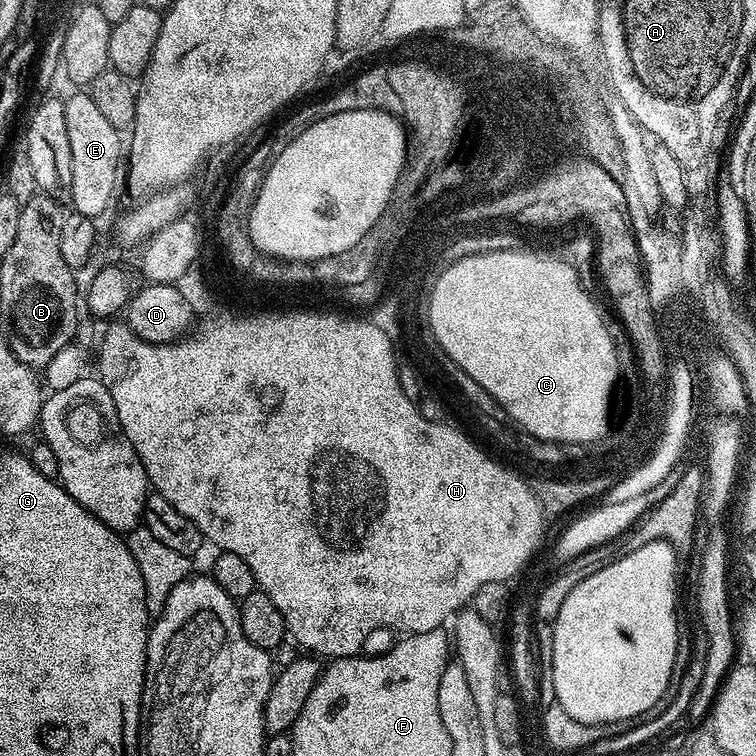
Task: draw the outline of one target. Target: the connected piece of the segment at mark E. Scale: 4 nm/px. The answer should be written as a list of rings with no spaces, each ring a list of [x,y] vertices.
[[[76,90],[72,97],[64,100],[66,110],[66,135],[70,137],[70,186],[68,196],[72,205],[71,211],[86,214],[93,218],[100,215],[112,204],[112,195],[116,192],[116,183],[122,180],[122,140],[121,129],[110,126],[109,120],[98,111],[91,94],[84,90]]]

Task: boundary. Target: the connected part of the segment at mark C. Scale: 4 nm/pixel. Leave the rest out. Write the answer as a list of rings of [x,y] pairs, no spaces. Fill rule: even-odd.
[[[513,250],[510,252],[477,252],[475,254],[466,254],[461,260],[456,261],[448,269],[441,271],[440,276],[436,280],[432,294],[428,300],[428,325],[431,328],[433,337],[437,339],[439,344],[439,351],[449,356],[453,363],[457,364],[462,370],[474,378],[474,381],[478,382],[482,389],[488,391],[490,395],[504,408],[505,414],[509,421],[521,424],[525,428],[524,432],[529,436],[535,436],[539,440],[551,440],[556,441],[560,444],[581,444],[587,438],[587,436],[596,436],[596,433],[604,426],[604,413],[605,413],[605,400],[608,400],[608,384],[612,384],[612,350],[611,345],[608,343],[608,337],[605,335],[604,328],[600,326],[601,322],[604,321],[605,317],[602,312],[596,309],[594,301],[588,297],[588,288],[580,282],[578,274],[576,273],[575,267],[571,263],[568,264],[564,260],[559,260],[556,256],[543,256],[540,252],[524,252],[525,250]]]

